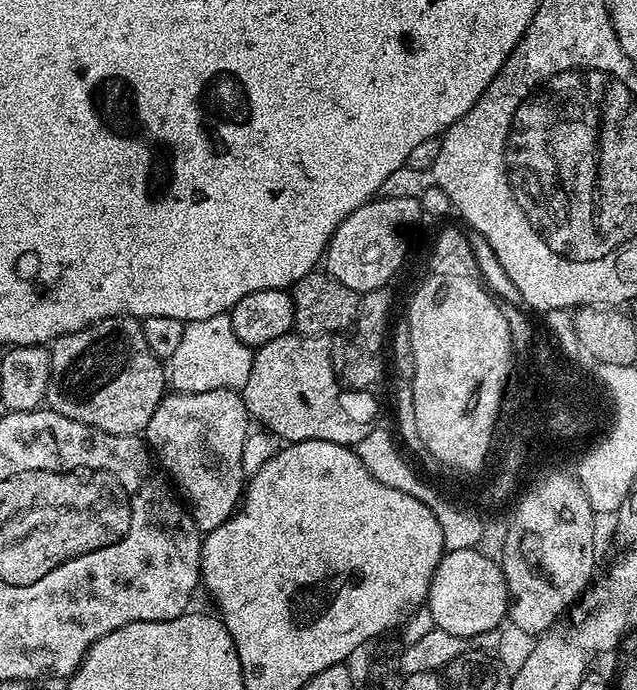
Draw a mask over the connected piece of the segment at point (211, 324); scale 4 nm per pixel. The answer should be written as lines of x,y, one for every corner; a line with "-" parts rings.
231,315
189,320
182,330
182,343
179,344
178,350
174,350
170,361
171,387
178,392
205,392
223,388
242,390
246,386
246,378
250,378
253,355
253,349
247,348
238,338
238,334
234,334

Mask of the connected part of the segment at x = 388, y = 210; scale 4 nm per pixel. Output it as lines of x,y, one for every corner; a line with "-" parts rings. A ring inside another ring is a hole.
373,198
367,204
362,205
354,214
350,214
334,230
330,238
327,250
324,251
322,261
323,271
334,277
342,286
350,286
358,294
368,291
387,288
392,284
396,271
404,264
408,256
408,231
422,220
420,201
414,198

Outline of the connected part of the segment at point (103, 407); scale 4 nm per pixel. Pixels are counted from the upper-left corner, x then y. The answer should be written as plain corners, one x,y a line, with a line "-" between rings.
111,316
105,320
99,320
99,322
92,324
89,328
83,328
77,332
71,332
65,336
59,336
58,339
52,341
50,351
52,353
52,361
50,362
50,382
48,383
46,404
51,411
62,414
74,422
82,422
88,428
102,430
106,434
140,436
141,433
143,433
144,427
147,426
150,422
150,417
154,414
154,410
158,410
158,402
166,394
166,368
162,361
150,350
150,346
146,346
146,338
142,335
142,326
137,317

